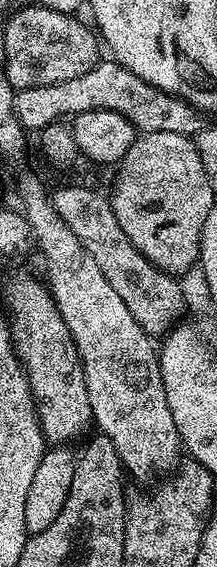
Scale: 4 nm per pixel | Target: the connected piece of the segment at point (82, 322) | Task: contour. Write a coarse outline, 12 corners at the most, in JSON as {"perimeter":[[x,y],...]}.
{"perimeter":[[35,175],[20,209],[132,481],[183,458],[158,347]]}

